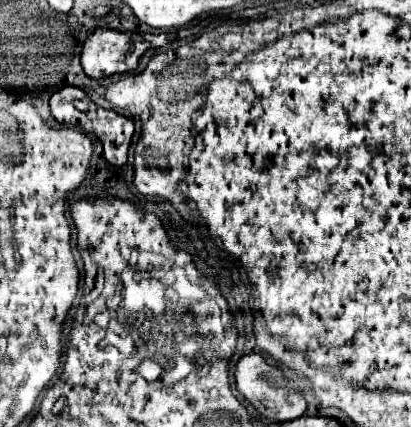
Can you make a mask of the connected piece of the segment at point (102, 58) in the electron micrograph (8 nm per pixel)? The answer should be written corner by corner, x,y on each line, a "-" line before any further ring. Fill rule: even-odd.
96,28
84,42
82,68
90,78
102,80
134,70
148,50
150,44
142,34

